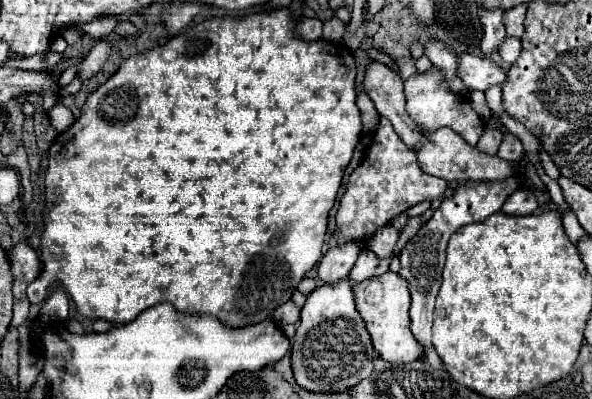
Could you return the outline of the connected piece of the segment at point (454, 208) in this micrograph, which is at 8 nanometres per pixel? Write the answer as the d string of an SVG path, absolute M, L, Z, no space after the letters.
M514 180L504 182L466 182L456 188L454 198L444 200L440 208L434 212L434 216L418 230L418 234L406 244L406 248L400 254L402 270L398 272L402 278L408 280L412 306L410 306L410 330L418 344L422 348L432 346L432 316L434 316L434 300L442 284L442 268L446 260L446 244L448 238L466 224L482 222L490 214L498 212L504 204L504 200L514 192Z

